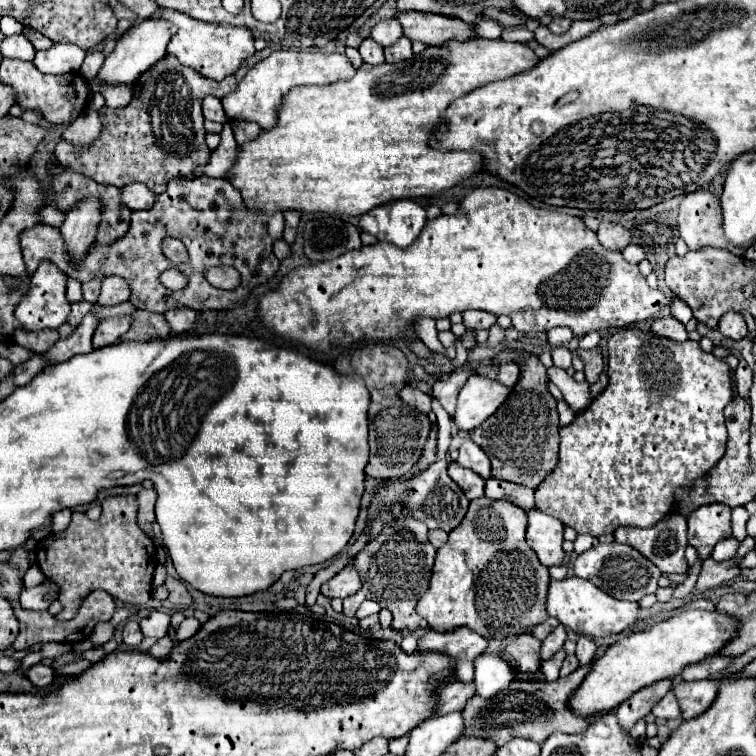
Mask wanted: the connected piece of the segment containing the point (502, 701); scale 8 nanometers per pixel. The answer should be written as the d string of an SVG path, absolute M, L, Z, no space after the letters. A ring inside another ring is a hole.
M580 666L576 672L572 672L566 678L558 678L556 682L518 682L518 680L514 680L506 690L498 692L496 696L492 696L488 700L484 700L480 696L472 696L466 704L466 708L462 710L464 732L460 734L460 738L478 736L478 738L492 740L498 746L504 746L512 738L520 736L520 738L528 738L528 740L542 744L552 732L576 734L576 732L584 730L590 722L594 722L602 714L596 714L592 718L578 718L568 710L566 702L568 702L570 694L582 684L588 670L590 670L590 666Z

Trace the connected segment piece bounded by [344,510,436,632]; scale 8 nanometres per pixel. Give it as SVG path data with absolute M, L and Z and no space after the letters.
M402 510L398 520L392 526L384 526L384 530L372 542L368 542L368 546L352 562L352 566L360 574L362 588L356 594L344 598L344 614L354 616L360 602L370 598L370 600L376 600L382 608L392 612L394 630L400 630L400 632L426 630L428 622L416 614L416 602L420 600L422 592L428 588L434 556L436 556L436 550L428 542L426 524L418 522L408 510Z

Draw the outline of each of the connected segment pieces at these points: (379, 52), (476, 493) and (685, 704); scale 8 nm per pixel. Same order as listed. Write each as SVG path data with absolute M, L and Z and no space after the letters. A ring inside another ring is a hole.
M366 38L358 50L366 64L382 64L384 62L384 48L378 42L374 42L372 38Z
M450 462L450 466L448 466L448 476L462 488L462 492L466 494L468 500L480 498L480 496L484 494L484 478L476 476L476 472L466 470L466 468L460 468L458 464Z
M700 680L700 682L680 682L674 686L674 694L680 704L680 712L684 720L692 720L700 716L718 694L718 682Z

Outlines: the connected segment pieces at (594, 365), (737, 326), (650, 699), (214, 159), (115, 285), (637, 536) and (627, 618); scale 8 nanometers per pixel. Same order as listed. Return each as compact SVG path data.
M578 348L576 352L578 352L578 356L580 356L582 362L584 362L586 380L588 380L590 384L594 384L594 382L598 380L598 376L602 374L602 366L604 366L600 348L592 348L592 350L580 350L580 348Z
M734 310L726 312L726 314L720 318L718 330L720 330L726 338L732 338L732 340L742 340L742 338L746 338L746 334L748 334L746 322L744 322L742 314L738 314L738 312L734 312Z
M666 678L666 680L660 680L660 682L654 682L642 690L638 690L632 698L628 698L622 706L618 706L616 710L616 716L618 716L618 722L622 728L630 730L640 718L648 716L652 706L656 702L660 702L660 698L672 690L672 678Z
M224 124L224 130L222 130L222 140L220 140L220 146L212 152L210 156L210 162L202 168L198 168L194 174L190 176L184 176L188 180L192 178L198 178L198 176L212 176L212 178L222 178L226 176L226 172L232 168L232 164L236 162L236 140L234 140L234 134L232 134L232 128L230 124Z
M108 276L102 280L102 292L96 300L96 304L100 306L116 306L126 302L130 296L128 292L128 284L124 284L124 280L116 278L116 276Z
M668 514L666 518L662 518L658 524L654 524L652 528L632 528L632 526L624 526L618 528L614 532L616 542L620 544L628 544L632 548L636 548L640 554L644 554L648 560L652 560L664 574L670 572L686 572L688 564L684 558L684 550L686 550L686 518L680 514Z
M578 576L564 578L564 580L552 580L548 598L546 598L546 612L554 618L560 620L566 628L570 628L576 634L584 634L590 638L604 638L604 636L614 636L624 632L630 624L638 622L640 616L640 604L638 602L626 602L626 600L616 600L610 594L602 592L600 588L592 586L586 580L580 580Z

